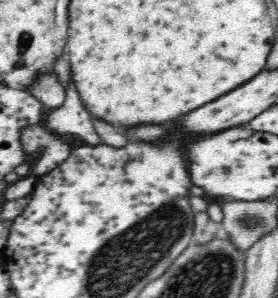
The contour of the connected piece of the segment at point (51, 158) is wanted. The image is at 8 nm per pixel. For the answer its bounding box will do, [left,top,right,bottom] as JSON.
[20,124,70,178]

